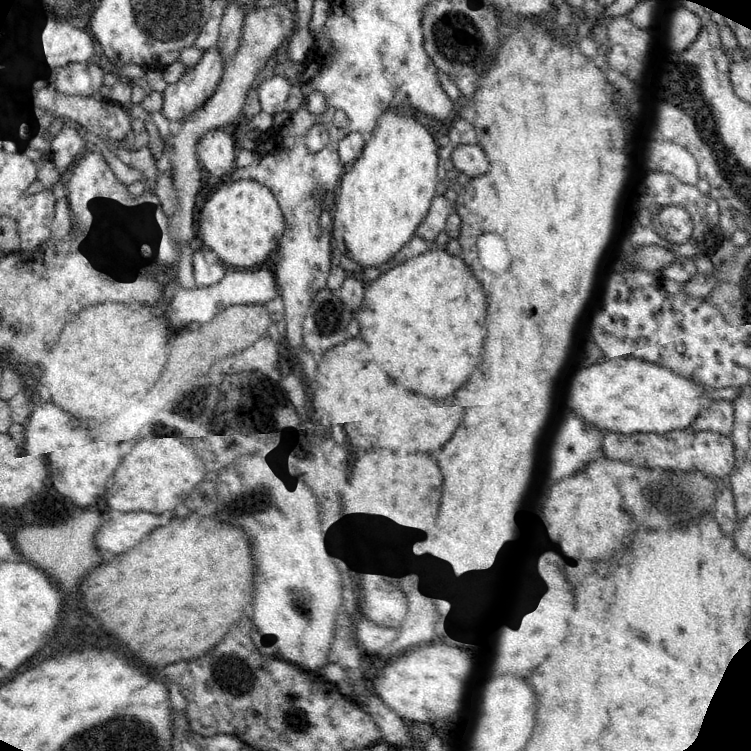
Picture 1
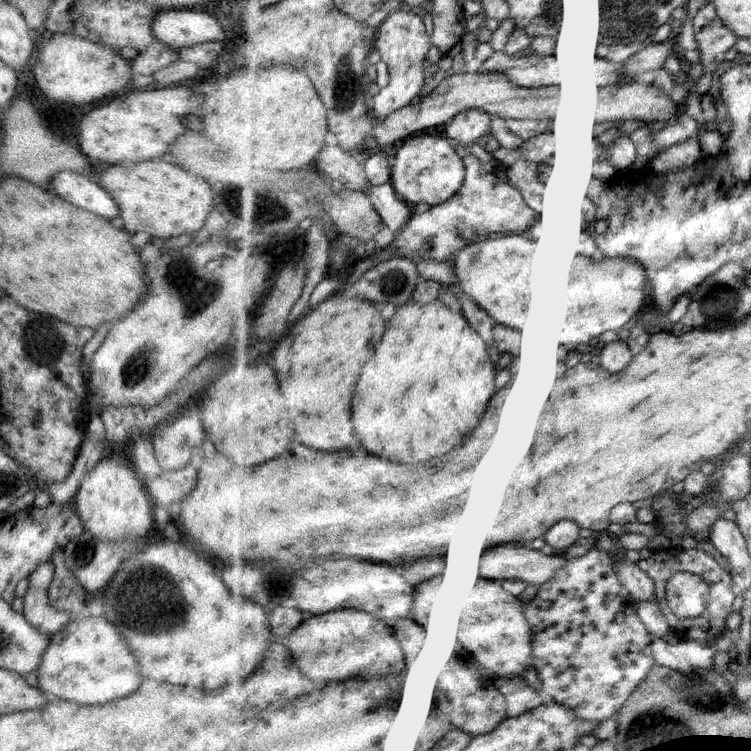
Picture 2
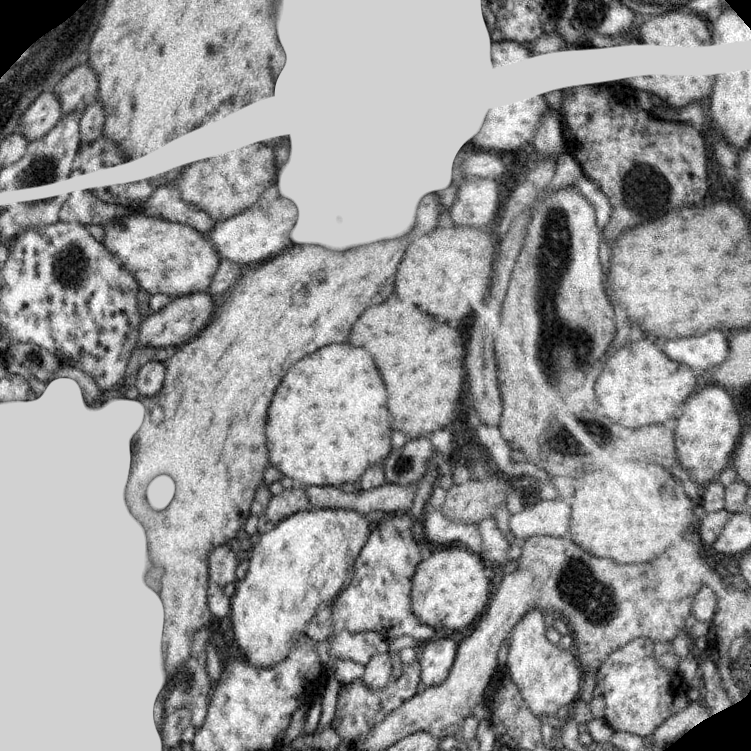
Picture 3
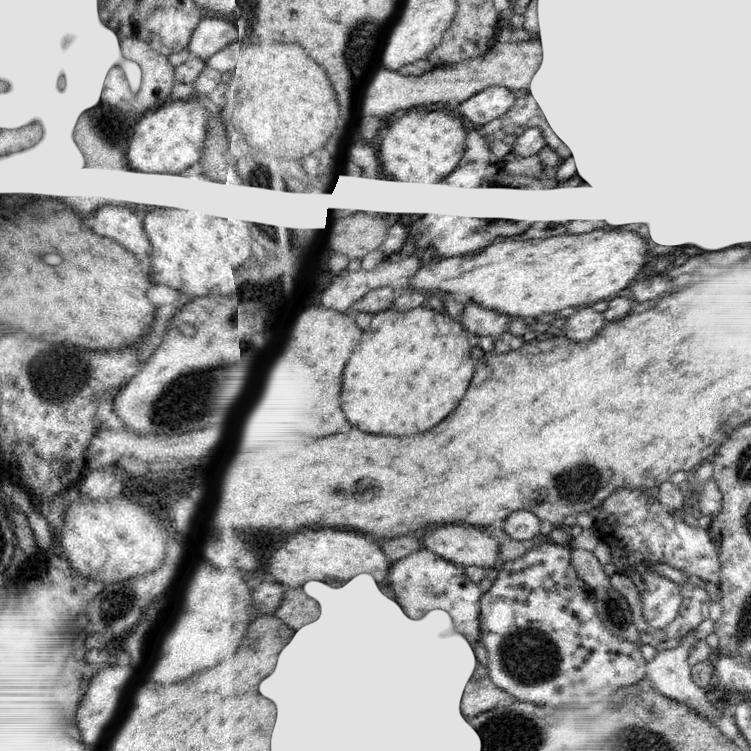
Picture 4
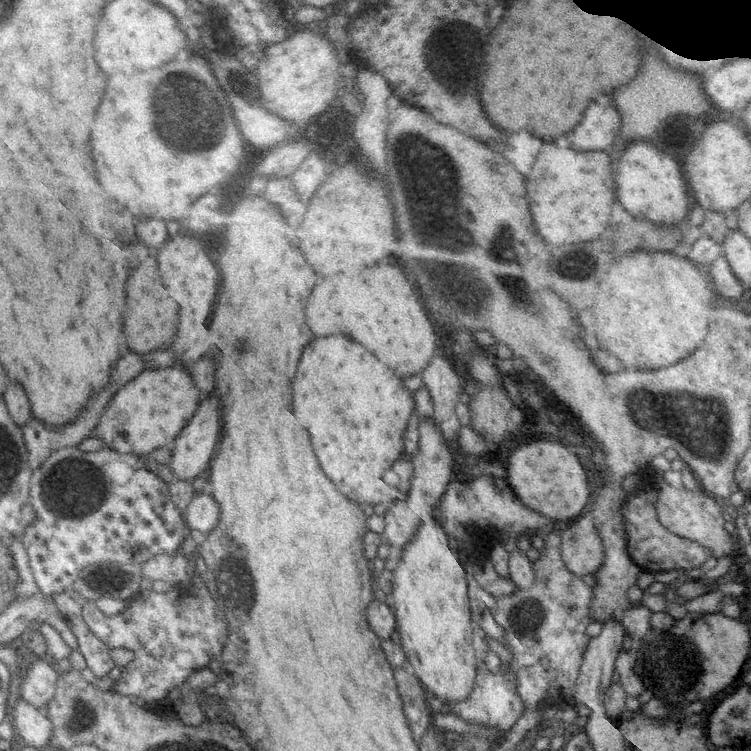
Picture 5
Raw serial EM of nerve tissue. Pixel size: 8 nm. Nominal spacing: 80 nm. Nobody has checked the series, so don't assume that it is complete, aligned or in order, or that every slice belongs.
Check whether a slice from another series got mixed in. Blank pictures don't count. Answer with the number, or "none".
none

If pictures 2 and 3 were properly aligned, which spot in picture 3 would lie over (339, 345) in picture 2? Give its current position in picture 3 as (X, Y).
(410, 390)

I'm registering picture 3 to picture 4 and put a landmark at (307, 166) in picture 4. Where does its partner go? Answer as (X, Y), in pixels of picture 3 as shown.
(577, 482)

